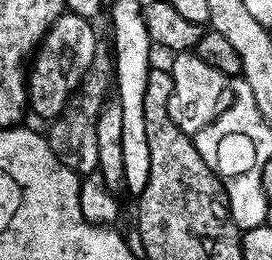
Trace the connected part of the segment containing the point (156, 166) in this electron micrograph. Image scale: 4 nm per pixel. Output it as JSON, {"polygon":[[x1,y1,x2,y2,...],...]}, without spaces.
{"polygon":[[153,68,148,71,148,83,146,84,146,96,144,97,144,115,146,116,146,144,150,144,150,180,146,180,146,188,138,196,140,211,136,214,135,225,138,227,138,230,146,230,146,228,156,228,156,226,158,226,158,228,164,228,164,226,168,226,168,224,172,222,174,226,184,226,184,228,186,228,186,226,188,226,188,228,192,228,192,226,204,226,204,230,206,230,208,218,218,218,218,220,230,224,232,223,232,216,228,213,228,203,224,196,224,185,220,182,219,176,209,168,206,164,206,160,202,160,202,156,198,152,196,143,189,134,182,132,182,128,178,128,178,124,174,124,174,120,170,120,168,105,170,104,170,96,173,92,174,80,167,69,162,68,162,70,159,70,159,68]]}

